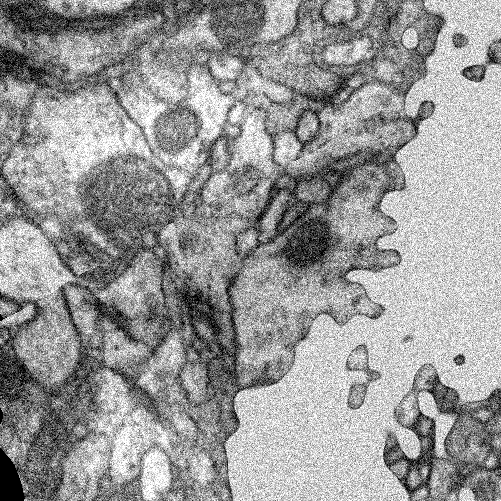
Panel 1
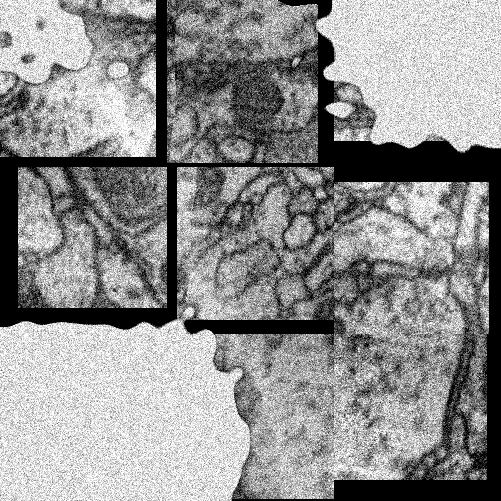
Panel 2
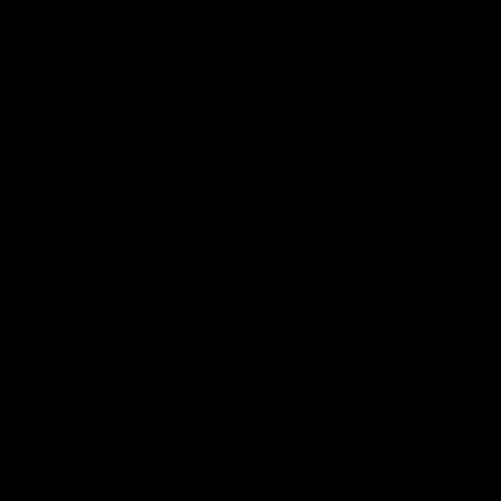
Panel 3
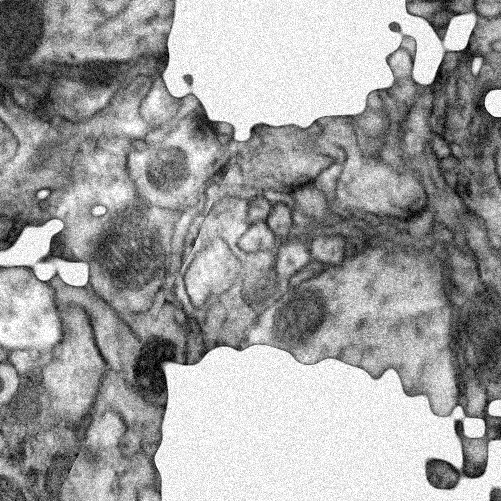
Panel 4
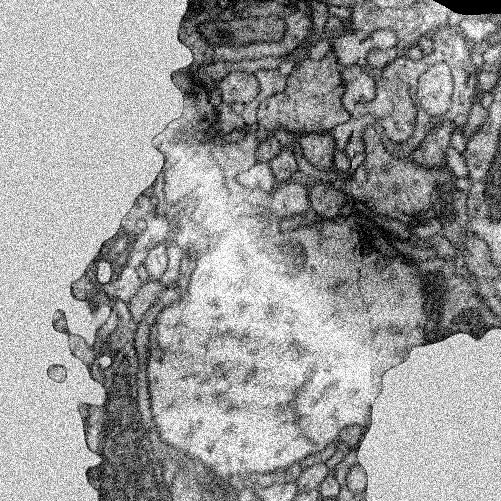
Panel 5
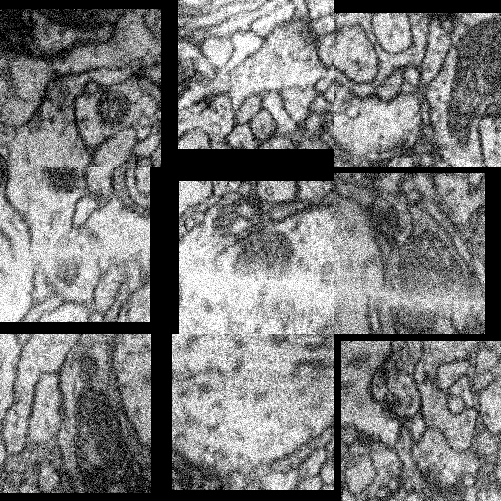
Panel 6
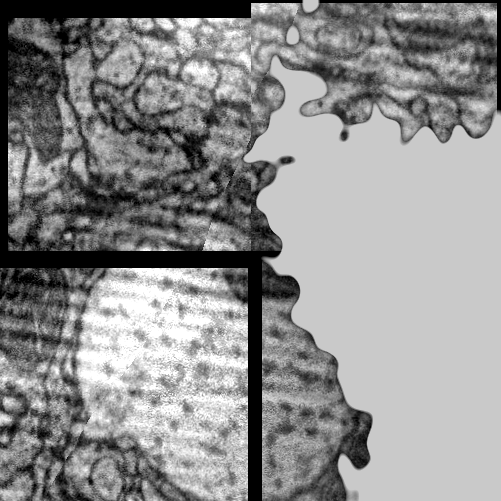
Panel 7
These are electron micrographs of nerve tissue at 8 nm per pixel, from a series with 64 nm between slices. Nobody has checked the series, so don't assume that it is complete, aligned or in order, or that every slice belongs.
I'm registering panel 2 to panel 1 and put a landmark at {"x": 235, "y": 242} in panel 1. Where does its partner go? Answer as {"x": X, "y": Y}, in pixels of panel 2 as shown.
{"x": 275, "y": 292}

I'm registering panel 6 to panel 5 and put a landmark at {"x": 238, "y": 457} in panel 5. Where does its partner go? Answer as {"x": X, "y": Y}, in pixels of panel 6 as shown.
{"x": 238, "y": 447}

